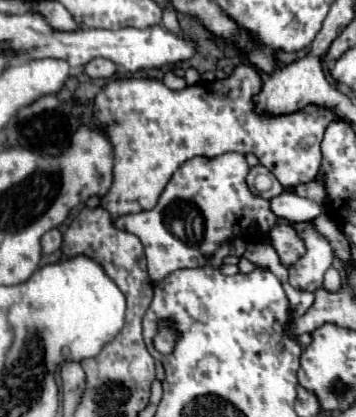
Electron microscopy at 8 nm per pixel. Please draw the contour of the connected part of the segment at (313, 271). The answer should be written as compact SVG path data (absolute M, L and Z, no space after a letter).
M293 223L293 227L305 237L307 253L297 261L297 265L289 267L289 283L301 291L315 291L323 283L325 271L333 263L333 251L329 249L329 241L321 237L311 223Z

